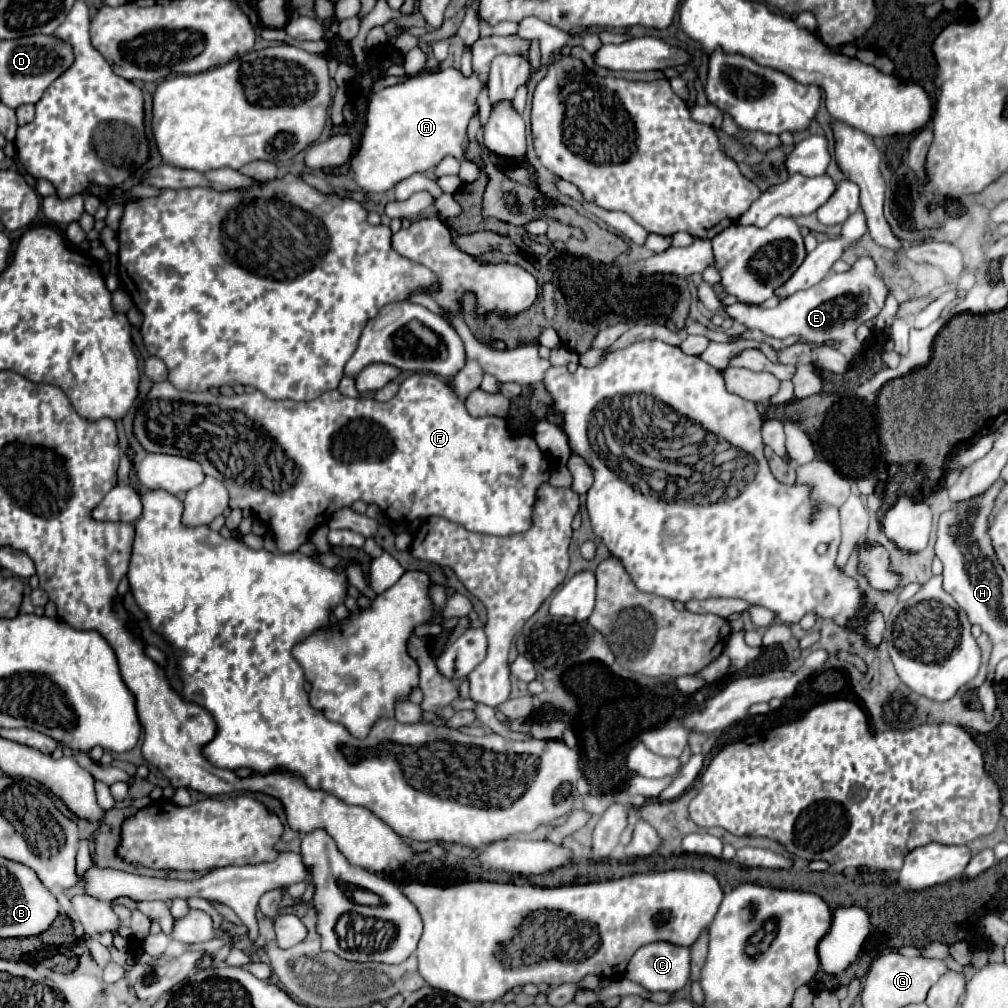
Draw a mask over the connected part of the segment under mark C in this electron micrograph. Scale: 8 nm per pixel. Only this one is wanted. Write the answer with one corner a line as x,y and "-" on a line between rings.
668,942
646,944
632,956
624,976
650,992
678,992
690,978
690,950

